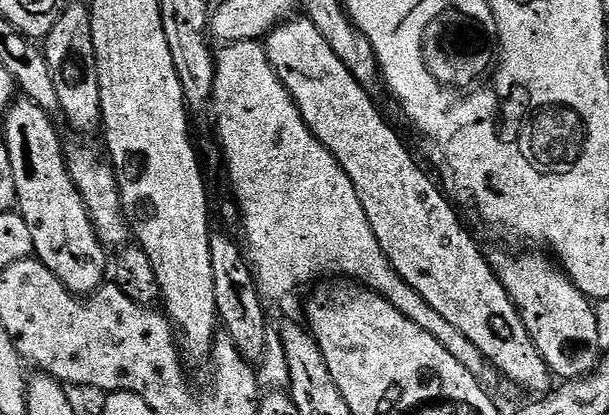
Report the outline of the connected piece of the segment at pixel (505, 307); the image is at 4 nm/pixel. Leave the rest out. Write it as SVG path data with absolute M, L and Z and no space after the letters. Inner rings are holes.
M290 18L269 33L264 41L265 52L311 134L315 134L317 141L331 150L339 166L343 166L347 178L351 178L351 186L355 186L355 194L359 194L359 202L363 202L363 214L367 214L367 222L371 222L371 230L375 230L375 238L379 238L379 246L383 254L387 254L399 278L403 278L411 290L418 292L431 310L447 318L451 326L457 327L500 375L502 372L519 387L537 392L533 394L548 393L554 387L555 377L543 354L539 354L535 342L531 342L531 334L527 334L527 326L523 326L519 310L499 282L490 257L481 253L480 246L473 241L472 234L449 205L450 197L442 191L436 179L433 181L417 165L416 158L401 141L400 134L377 109L371 93L353 77L347 66L343 66L343 62L339 62L339 54L327 46L327 38L323 38L323 34L319 34L307 18L297 19Z

